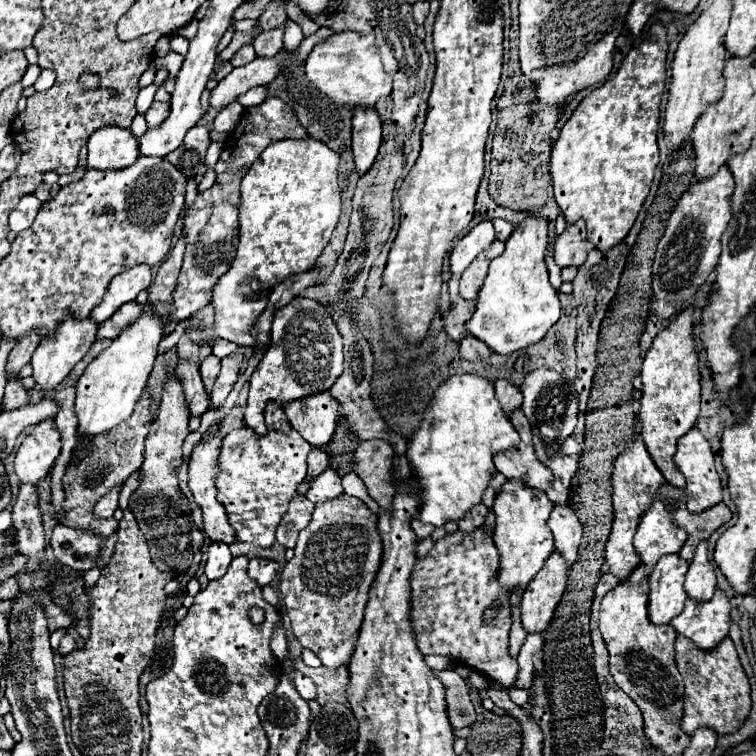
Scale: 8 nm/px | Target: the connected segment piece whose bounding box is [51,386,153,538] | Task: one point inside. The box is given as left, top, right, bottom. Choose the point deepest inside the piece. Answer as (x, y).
(120, 451)

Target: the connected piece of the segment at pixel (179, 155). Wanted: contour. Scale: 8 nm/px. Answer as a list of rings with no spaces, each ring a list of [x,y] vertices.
[[[193,126],[179,148],[175,148],[167,160],[179,168],[185,176],[199,176],[205,172],[205,152],[211,136],[205,126]]]

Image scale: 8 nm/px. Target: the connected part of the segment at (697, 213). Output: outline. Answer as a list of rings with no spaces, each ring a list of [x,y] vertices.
[[[721,166],[713,178],[697,182],[679,198],[679,204],[667,222],[667,230],[659,240],[653,260],[651,288],[657,318],[665,320],[671,318],[675,312],[683,310],[683,304],[697,292],[697,288],[717,266],[721,252],[719,240],[729,224],[729,196],[733,188],[735,182],[729,168]]]

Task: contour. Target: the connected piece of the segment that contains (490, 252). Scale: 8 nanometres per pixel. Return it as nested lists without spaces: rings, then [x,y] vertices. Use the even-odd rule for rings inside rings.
[[[495,240],[485,252],[481,252],[471,264],[469,268],[461,274],[461,296],[465,300],[477,300],[477,294],[479,294],[479,288],[485,280],[485,274],[487,274],[487,266],[489,262],[499,256],[501,252],[505,250],[505,244]]]

